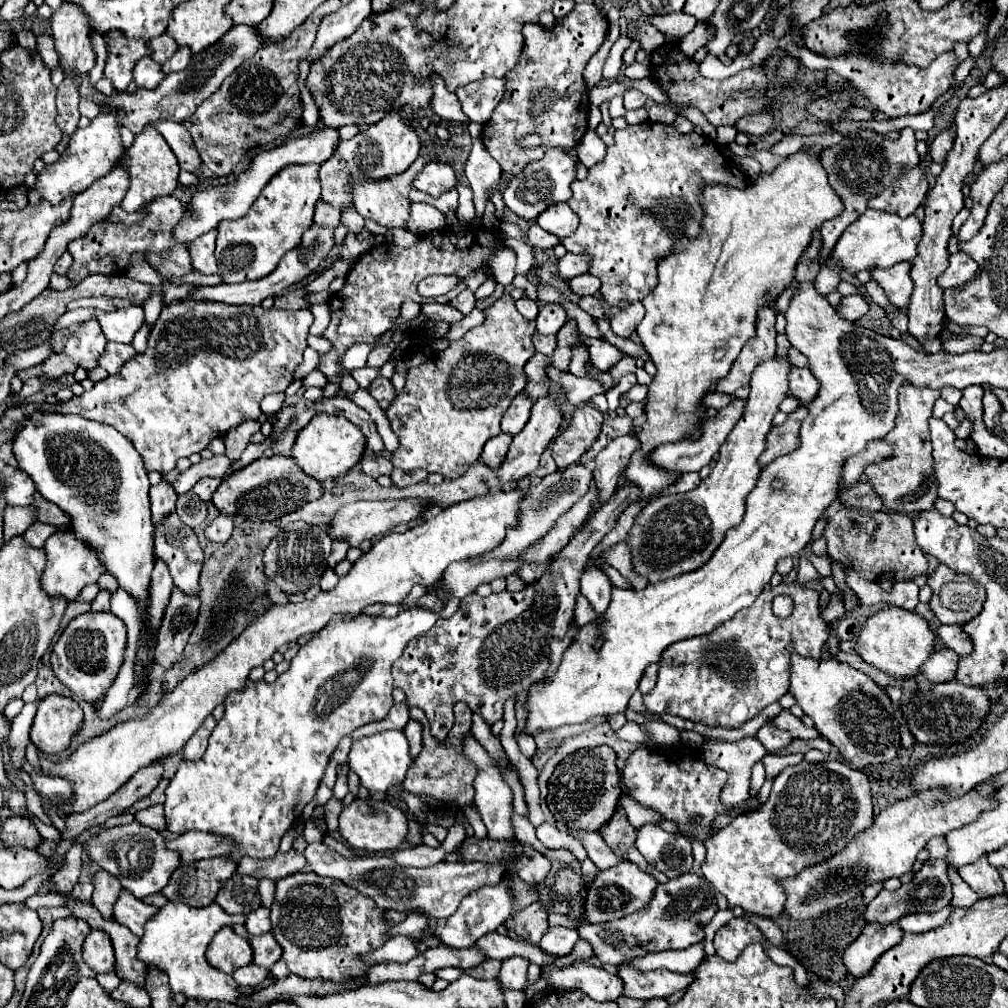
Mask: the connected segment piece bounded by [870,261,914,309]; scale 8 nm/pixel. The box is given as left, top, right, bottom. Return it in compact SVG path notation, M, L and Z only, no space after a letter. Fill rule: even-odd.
M902 261L890 269L872 269L872 279L884 289L888 301L898 309L906 309L910 303L910 295L914 289L914 281L910 279L910 263Z

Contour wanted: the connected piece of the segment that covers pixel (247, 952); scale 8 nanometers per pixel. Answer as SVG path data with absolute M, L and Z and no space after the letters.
M222 927L212 939L212 943L206 951L206 959L218 971L234 973L236 969L250 965L252 949L250 949L248 939L238 937L232 931L232 927Z

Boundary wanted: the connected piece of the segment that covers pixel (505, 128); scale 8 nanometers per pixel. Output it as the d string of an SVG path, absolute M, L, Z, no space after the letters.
M578 3L574 11L560 19L552 31L546 31L542 25L524 23L524 51L518 65L508 71L506 93L504 101L494 111L492 119L484 125L482 143L486 151L500 163L506 179L498 181L488 189L488 199L494 193L502 193L508 187L508 181L524 171L532 157L518 159L518 147L514 139L522 139L530 133L538 133L544 139L542 149L558 147L558 149L572 149L580 143L584 133L588 131L588 87L584 83L582 71L590 57L600 49L606 39L608 21L600 13L594 3Z

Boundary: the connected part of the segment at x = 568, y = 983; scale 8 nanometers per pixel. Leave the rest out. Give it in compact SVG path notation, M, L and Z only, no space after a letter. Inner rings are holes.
M584 961L574 963L570 967L564 967L564 969L558 969L558 967L542 967L542 973L544 973L544 977L550 979L550 983L556 989L580 989L588 997L592 997L594 1001L616 1001L622 995L622 979L620 977L606 973L602 967L586 965Z

